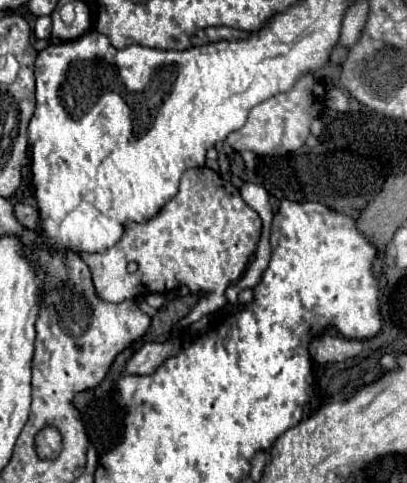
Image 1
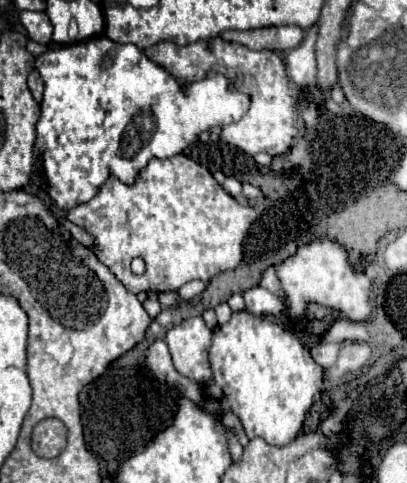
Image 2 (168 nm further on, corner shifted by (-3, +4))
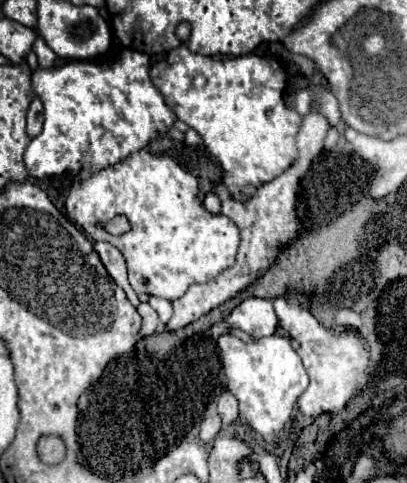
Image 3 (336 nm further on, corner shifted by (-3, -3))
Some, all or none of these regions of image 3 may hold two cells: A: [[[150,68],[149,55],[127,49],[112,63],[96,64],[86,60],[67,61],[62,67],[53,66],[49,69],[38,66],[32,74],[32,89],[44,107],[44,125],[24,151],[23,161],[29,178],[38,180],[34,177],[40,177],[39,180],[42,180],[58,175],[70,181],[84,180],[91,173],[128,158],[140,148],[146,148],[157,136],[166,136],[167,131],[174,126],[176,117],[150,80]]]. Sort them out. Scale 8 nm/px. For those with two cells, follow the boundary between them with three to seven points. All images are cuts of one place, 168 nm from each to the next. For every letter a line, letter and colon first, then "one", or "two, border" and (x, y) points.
A: one

